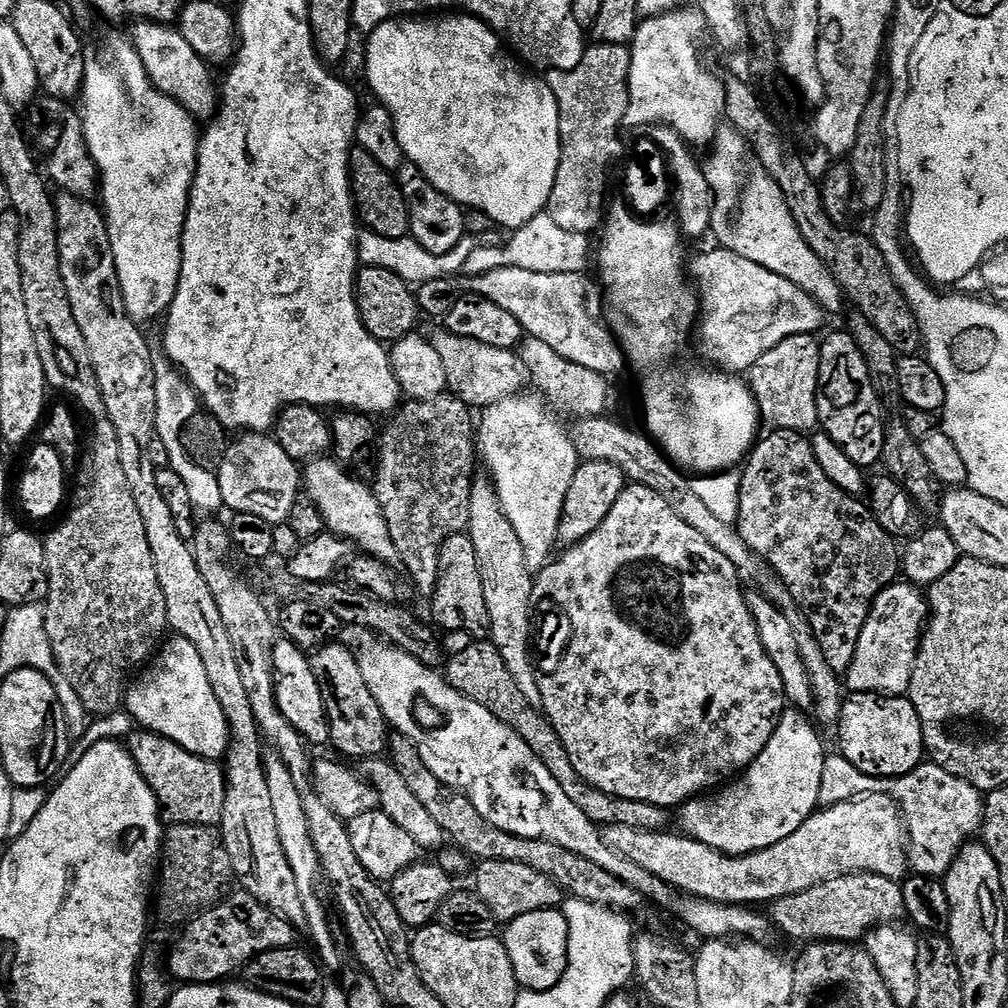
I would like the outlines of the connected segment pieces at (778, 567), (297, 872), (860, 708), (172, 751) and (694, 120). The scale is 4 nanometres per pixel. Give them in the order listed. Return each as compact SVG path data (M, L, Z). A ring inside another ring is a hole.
M772 430L766 436L753 447L743 467L740 513L734 523L740 529L742 542L746 542L754 554L771 566L796 599L814 638L818 638L818 646L822 646L822 654L826 654L830 669L844 674L854 662L858 638L862 634L862 626L866 626L872 604L883 588L897 583L902 556L898 548L896 552L897 541L878 526L869 505L863 499L846 494L826 478L822 466L818 466L818 458L814 458L812 441L807 435Z
M277 756L265 759L265 772L267 774L267 786L270 791L270 802L273 803L274 818L277 819L278 836L282 841L283 852L286 854L290 868L297 879L299 893L303 896L303 904L306 906L307 927L318 946L318 956L321 963L334 970L342 964L342 954L338 950L336 940L332 934L332 928L328 920L326 906L320 896L320 880L322 882L323 868L314 842L310 838L309 819L302 809L301 795L297 792L294 780L290 776L289 768Z
M852 694L843 701L838 723L839 755L845 756L862 774L883 780L910 774L925 759L926 749L918 710L904 696Z
M136 730L126 740L126 747L142 778L156 795L161 817L169 825L197 824L203 828L219 825L222 810L226 806L228 781L225 769L217 761L196 756L174 741L147 730Z
M685 6L677 11L664 13L658 17L641 19L638 30L630 45L632 66L628 76L627 123L640 128L643 124L673 128L691 146L711 145L716 132L722 127L728 107L728 90L725 81L719 80L704 65L700 57L699 40L706 36L703 14Z

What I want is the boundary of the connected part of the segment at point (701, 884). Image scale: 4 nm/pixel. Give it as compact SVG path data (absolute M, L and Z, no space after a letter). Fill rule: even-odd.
M870 794L833 808L820 808L790 838L782 838L782 842L774 842L766 850L745 856L726 856L702 842L668 831L609 824L602 835L622 858L642 866L654 878L662 878L662 882L677 892L719 904L768 906L774 900L802 894L822 882L859 872L878 874L897 882L903 881L910 872L908 829L900 805L886 794Z

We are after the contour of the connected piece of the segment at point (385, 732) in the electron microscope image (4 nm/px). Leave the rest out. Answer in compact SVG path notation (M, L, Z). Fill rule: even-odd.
M333 642L316 652L311 664L321 688L331 747L334 746L341 757L346 756L344 758L348 760L354 758L357 762L381 757L387 751L390 732L378 702L364 682L355 653L340 645L340 642Z

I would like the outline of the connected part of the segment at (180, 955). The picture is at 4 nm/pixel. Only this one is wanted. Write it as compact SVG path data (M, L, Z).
M240 890L220 901L201 916L187 921L180 941L171 945L168 953L168 970L173 981L185 984L219 984L227 981L241 970L248 967L258 954L266 954L266 950L282 950L293 947L297 943L298 930L290 922L278 918L278 914L271 912L262 902L258 902L247 892Z

